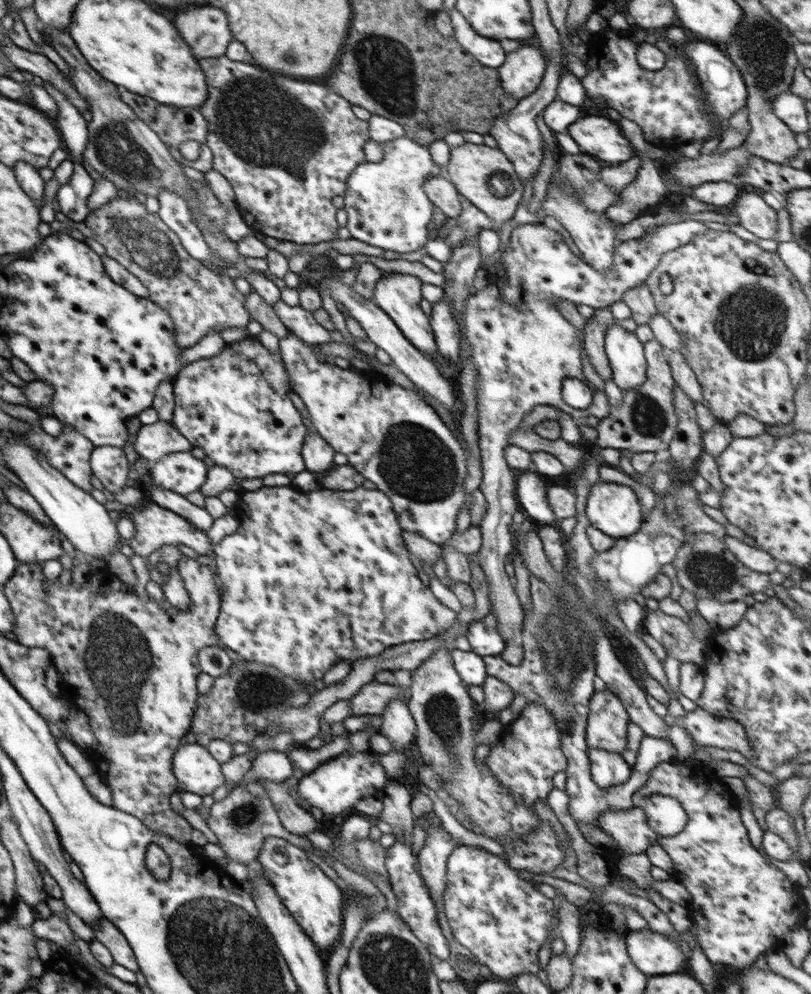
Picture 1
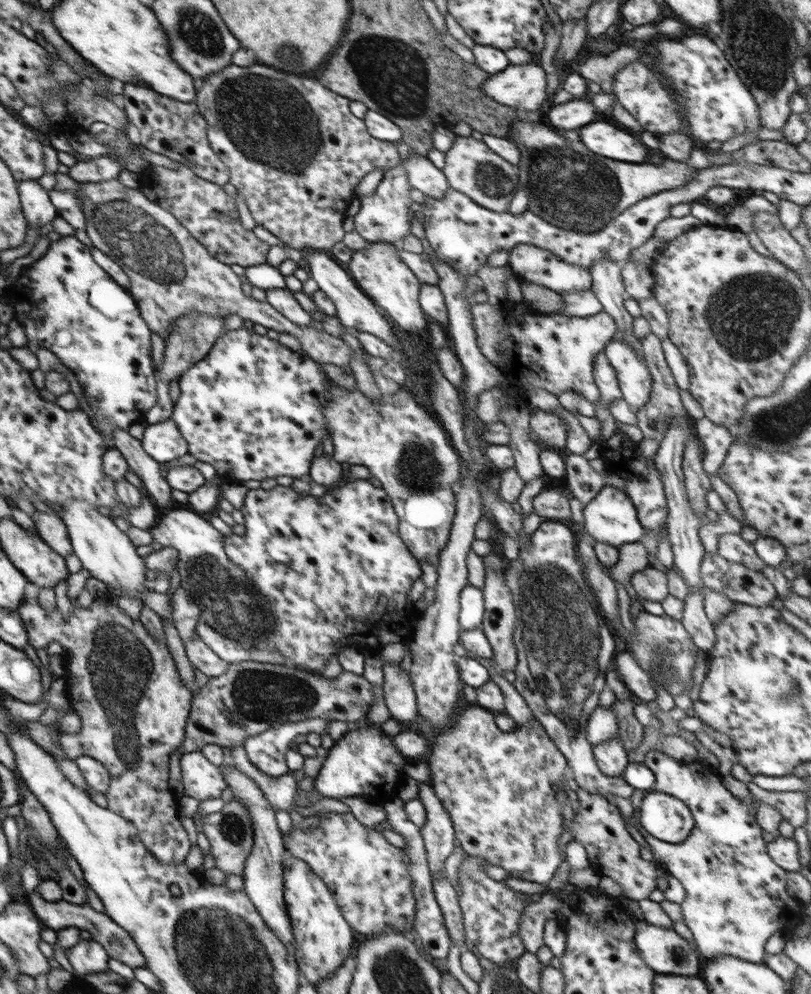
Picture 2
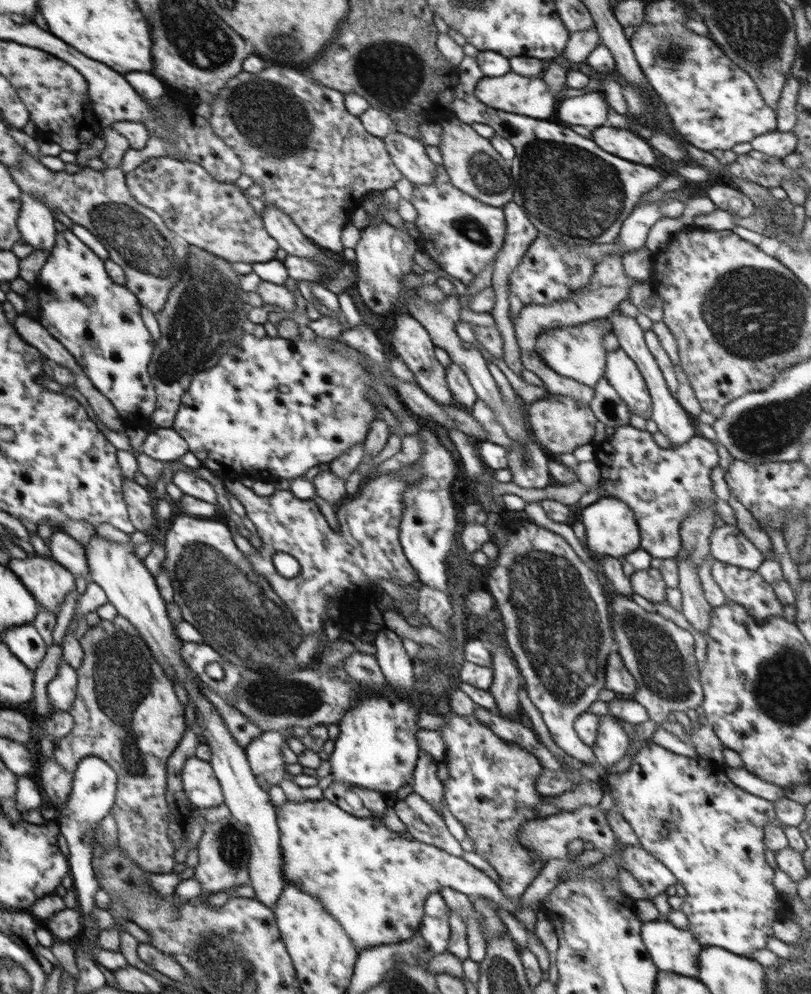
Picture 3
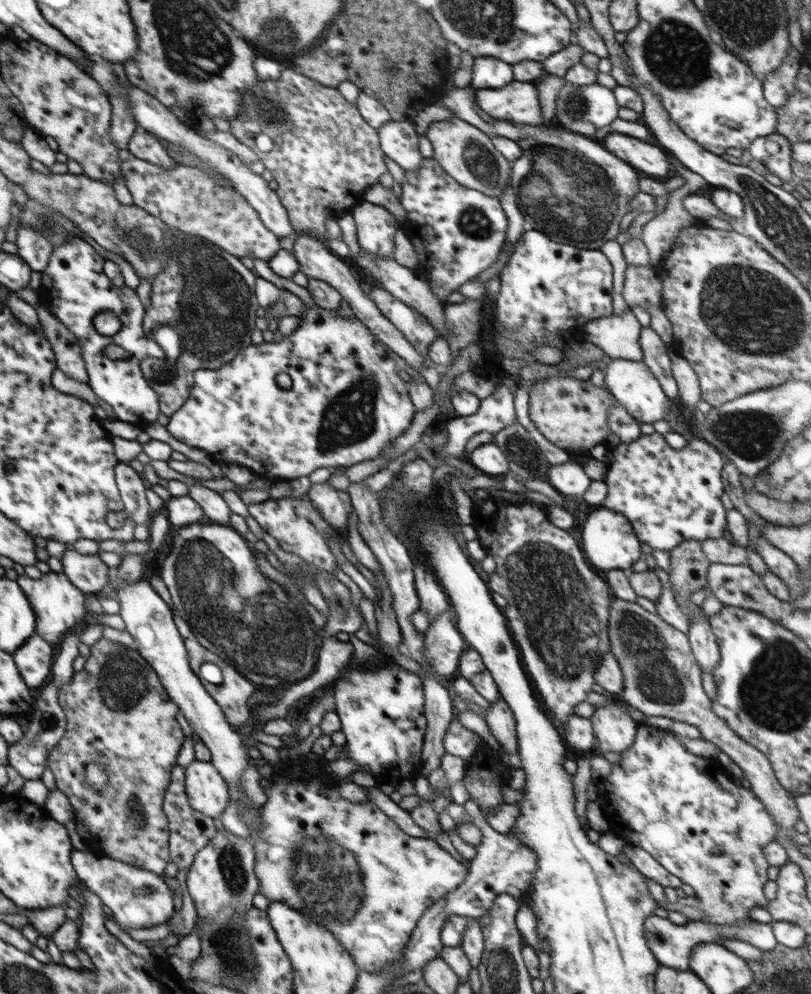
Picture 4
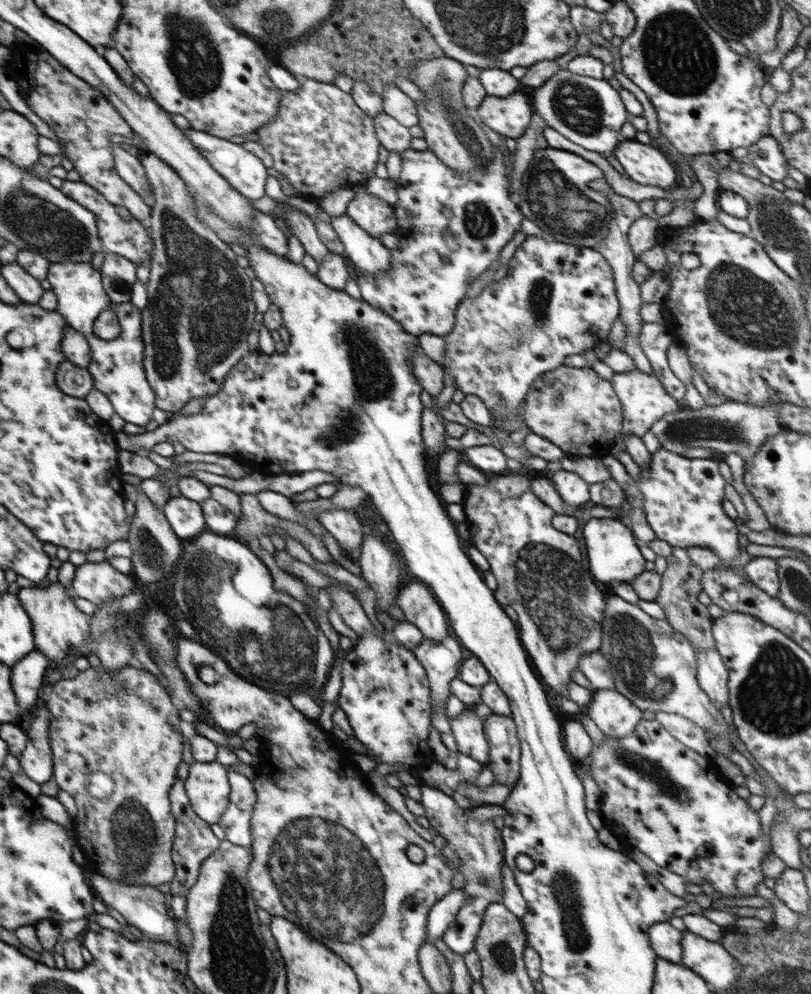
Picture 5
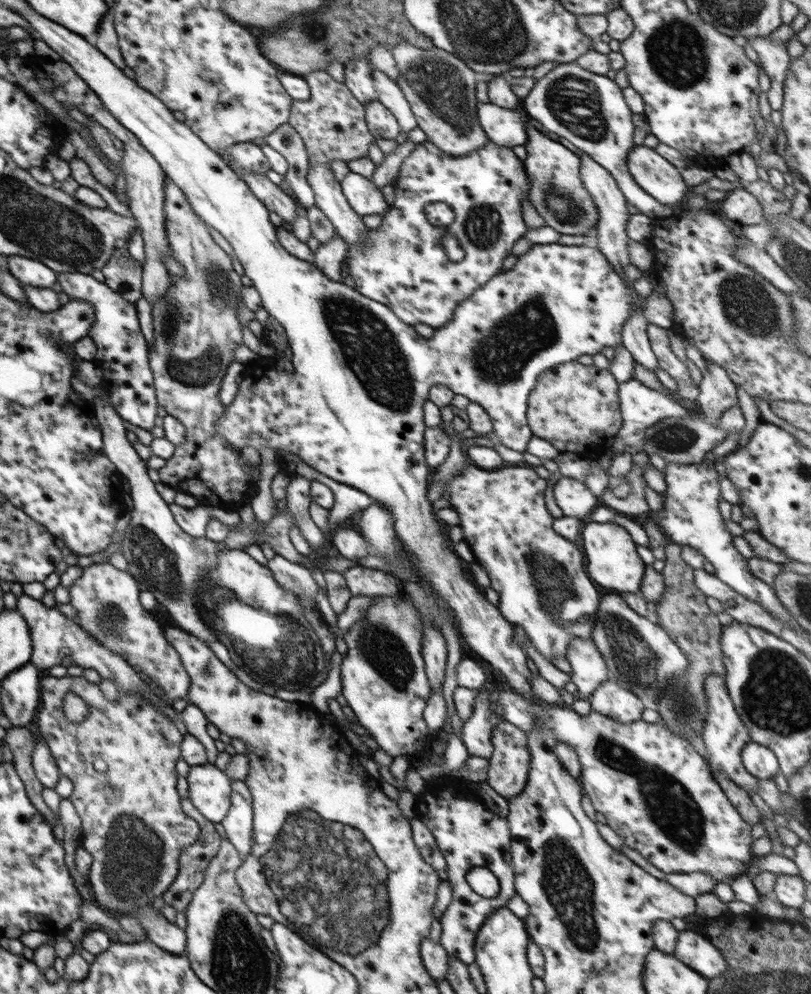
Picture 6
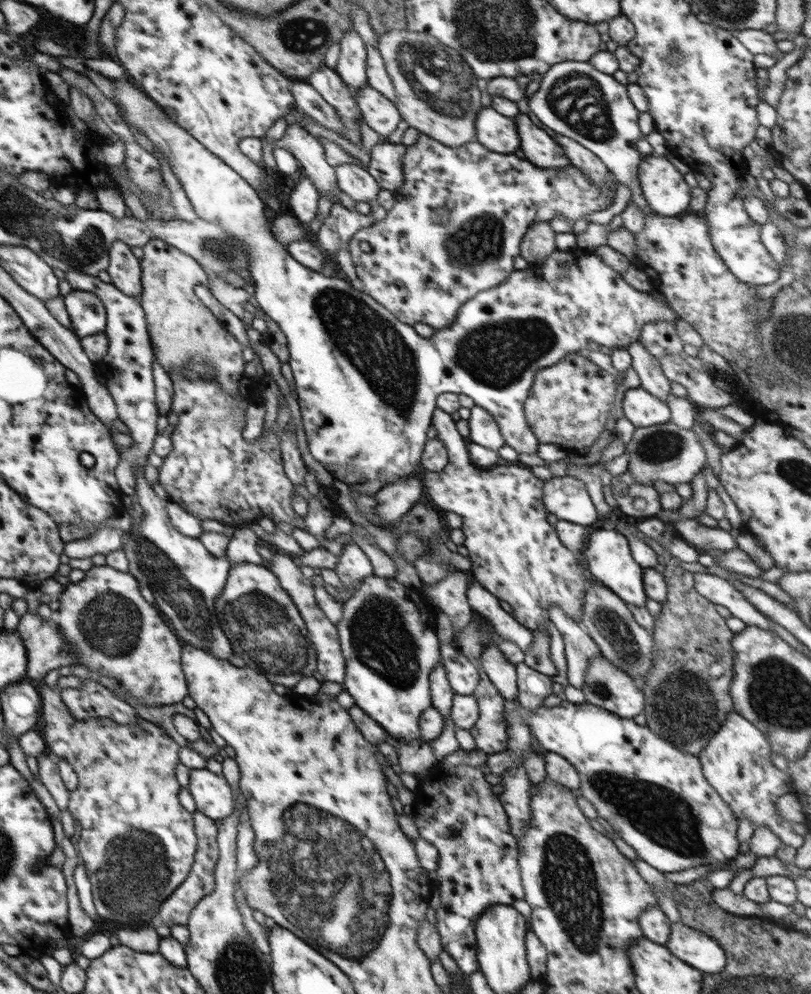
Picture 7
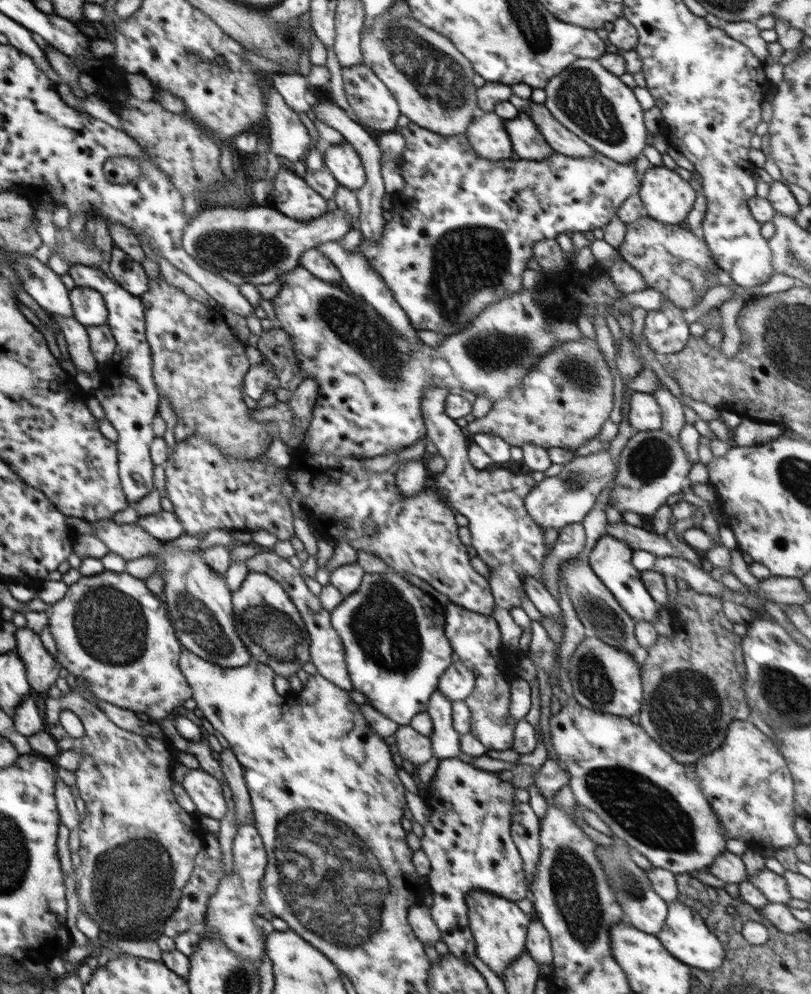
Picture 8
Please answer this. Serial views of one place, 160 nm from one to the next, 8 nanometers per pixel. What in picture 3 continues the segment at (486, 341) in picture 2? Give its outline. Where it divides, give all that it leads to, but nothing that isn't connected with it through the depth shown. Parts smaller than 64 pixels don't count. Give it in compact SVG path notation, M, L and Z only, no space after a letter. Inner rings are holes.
M606 318L589 320L588 323L577 325L556 326L544 329L537 336L535 351L554 372L594 388L598 381L605 376L607 352L602 346L602 340L606 334L611 333L611 325Z

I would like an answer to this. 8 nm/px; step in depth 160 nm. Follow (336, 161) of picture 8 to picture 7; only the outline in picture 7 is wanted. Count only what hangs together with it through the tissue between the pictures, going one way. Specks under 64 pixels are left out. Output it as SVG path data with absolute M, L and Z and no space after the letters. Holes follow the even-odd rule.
M343 163L335 166L335 173L340 190L355 200L360 208L366 210L370 205L376 204L376 196L381 186L370 169Z

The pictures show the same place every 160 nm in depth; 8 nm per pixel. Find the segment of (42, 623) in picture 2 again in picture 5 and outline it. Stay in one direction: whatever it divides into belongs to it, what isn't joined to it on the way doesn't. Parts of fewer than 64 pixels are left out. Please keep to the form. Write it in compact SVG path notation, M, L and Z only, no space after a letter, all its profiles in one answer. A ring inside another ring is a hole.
M103 665L96 668L89 668L85 671L80 671L76 677L69 680L60 679L52 684L52 692L46 700L47 709L50 713L48 735L50 735L50 746L53 754L53 779L58 783L60 789L68 792L74 797L77 804L77 813L74 818L74 839L77 846L85 854L85 858L89 864L93 866L95 872L108 878L116 880L124 880L133 884L149 884L150 886L158 886L164 882L170 882L175 877L175 864L171 855L173 842L175 839L175 816L172 814L172 807L169 799L170 789L178 779L177 770L182 762L182 746L184 746L184 737L180 728L179 710L172 705L169 693L164 687L158 683L157 678L146 669L137 666L132 671L131 666L121 668L117 674L108 672ZM93 772L104 772L112 778L112 796L110 798L96 799L88 792L89 776Z

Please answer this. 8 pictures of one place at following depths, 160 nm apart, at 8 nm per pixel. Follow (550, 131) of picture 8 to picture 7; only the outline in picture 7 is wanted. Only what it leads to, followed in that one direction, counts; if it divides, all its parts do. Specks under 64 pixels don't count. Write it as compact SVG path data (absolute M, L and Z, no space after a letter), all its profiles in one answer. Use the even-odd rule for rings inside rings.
M554 134L553 138L564 150L564 154L575 167L578 167L591 181L605 187L605 178L610 175L608 167L588 148L563 134Z

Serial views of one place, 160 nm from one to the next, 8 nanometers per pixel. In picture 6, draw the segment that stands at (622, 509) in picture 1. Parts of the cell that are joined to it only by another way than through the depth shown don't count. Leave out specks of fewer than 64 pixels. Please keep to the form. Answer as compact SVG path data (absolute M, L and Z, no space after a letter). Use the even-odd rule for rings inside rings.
M586 521L581 530L584 558L586 558L586 572L598 585L620 593L640 592L641 582L647 564L637 553L637 544L631 535L616 523L600 524L600 522Z

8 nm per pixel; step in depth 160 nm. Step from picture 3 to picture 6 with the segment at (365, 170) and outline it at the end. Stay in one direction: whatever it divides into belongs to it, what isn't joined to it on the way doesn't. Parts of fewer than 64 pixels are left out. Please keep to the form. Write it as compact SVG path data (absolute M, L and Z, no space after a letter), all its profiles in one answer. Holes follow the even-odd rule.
M314 71L304 76L311 90L308 100L293 100L288 124L302 137L309 156L309 168L315 164L330 167L333 160L348 163L368 157L368 148L376 138L367 127L365 106L343 83L334 80L327 71Z

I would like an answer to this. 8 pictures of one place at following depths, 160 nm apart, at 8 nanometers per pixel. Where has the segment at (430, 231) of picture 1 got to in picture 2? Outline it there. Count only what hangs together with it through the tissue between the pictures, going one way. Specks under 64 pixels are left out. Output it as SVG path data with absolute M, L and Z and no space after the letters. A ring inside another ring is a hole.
M402 139L396 143L396 146L401 156L401 162L394 168L385 171L376 191L371 196L362 198L360 210L353 216L356 232L370 243L384 241L400 245L404 236L411 233L410 221L413 214L409 206L414 202L410 197L410 190L413 186L409 183L403 162L409 159L414 150Z

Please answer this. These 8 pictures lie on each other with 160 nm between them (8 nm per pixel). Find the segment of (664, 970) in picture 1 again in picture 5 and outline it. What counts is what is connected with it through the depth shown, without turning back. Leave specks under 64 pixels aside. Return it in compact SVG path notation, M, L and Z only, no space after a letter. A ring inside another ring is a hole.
M658 922L649 927L648 937L657 957L674 963L682 962L682 932L669 922Z

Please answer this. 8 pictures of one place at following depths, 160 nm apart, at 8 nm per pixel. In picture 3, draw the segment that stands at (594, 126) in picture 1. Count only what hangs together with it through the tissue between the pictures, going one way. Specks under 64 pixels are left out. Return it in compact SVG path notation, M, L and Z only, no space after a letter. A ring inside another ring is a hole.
M600 126L600 128L594 130L594 142L602 150L606 150L606 152L618 156L618 158L654 167L654 152L652 152L650 144L644 138L636 136L634 132Z

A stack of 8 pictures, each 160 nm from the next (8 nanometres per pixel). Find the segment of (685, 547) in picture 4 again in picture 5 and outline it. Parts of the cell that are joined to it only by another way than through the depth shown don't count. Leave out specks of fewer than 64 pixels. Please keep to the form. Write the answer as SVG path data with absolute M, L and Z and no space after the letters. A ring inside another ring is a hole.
M672 547L671 556L667 561L667 569L661 575L661 590L656 598L656 603L662 607L668 621L675 631L682 633L695 648L707 650L715 648L714 637L712 636L713 618L710 616L707 603L698 600L702 595L701 576L702 570L694 564L686 548Z

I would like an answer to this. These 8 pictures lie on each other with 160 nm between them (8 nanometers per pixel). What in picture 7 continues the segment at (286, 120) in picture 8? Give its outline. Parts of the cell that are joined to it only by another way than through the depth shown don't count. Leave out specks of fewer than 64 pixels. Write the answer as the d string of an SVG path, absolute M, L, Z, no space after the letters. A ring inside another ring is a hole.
M299 124L287 126L282 138L276 141L278 148L289 150L301 164L302 174L309 176L317 186L320 197L330 197L334 203L341 203L336 189L335 168L326 163L324 147L318 139Z

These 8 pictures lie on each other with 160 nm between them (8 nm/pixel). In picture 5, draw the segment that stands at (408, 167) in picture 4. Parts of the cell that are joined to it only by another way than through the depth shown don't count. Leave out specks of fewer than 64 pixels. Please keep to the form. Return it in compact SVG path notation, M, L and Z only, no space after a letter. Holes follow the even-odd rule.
M385 113L373 118L373 122L380 144L389 152L402 154L405 150L410 149L410 141L413 136L409 128L402 126L392 116Z

